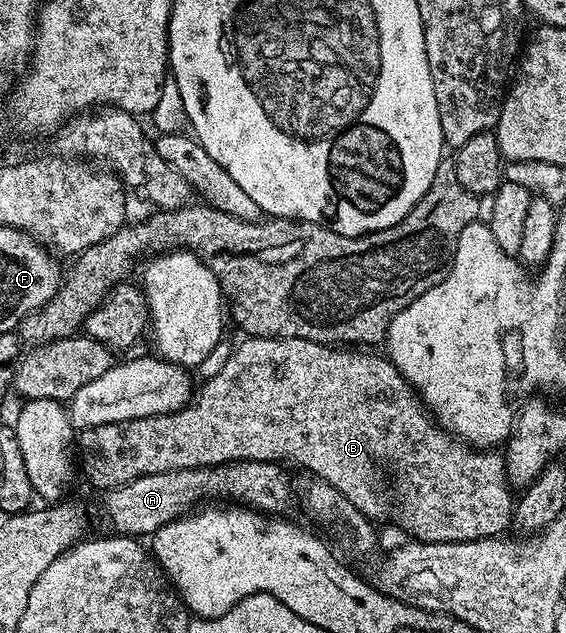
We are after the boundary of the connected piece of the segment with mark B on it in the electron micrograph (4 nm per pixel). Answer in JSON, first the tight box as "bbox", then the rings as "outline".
{"bbox":[77,336,516,544],"outline":[[[247,336],[243,338],[243,341],[238,345],[237,343],[232,347],[229,354],[228,361],[225,362],[225,366],[221,367],[221,372],[217,373],[215,377],[209,377],[209,379],[202,381],[201,387],[198,389],[197,395],[192,399],[190,404],[187,404],[181,410],[176,412],[170,412],[169,414],[157,414],[156,416],[150,416],[149,418],[137,418],[136,420],[130,420],[129,422],[117,422],[116,424],[106,424],[105,426],[97,426],[96,428],[84,428],[78,433],[77,444],[81,449],[81,472],[87,475],[87,480],[95,488],[103,488],[102,490],[110,490],[112,488],[120,488],[123,484],[133,482],[137,478],[145,478],[149,474],[165,474],[169,470],[185,470],[186,468],[213,468],[216,464],[233,464],[237,460],[269,460],[272,462],[288,462],[292,460],[295,464],[300,464],[303,468],[308,468],[311,471],[312,477],[324,480],[332,484],[336,490],[340,492],[343,499],[348,504],[352,504],[361,515],[366,516],[368,520],[372,522],[380,522],[379,520],[392,520],[395,524],[400,524],[405,531],[408,532],[408,537],[414,538],[416,541],[424,544],[456,544],[457,542],[469,542],[470,540],[490,540],[498,537],[508,527],[509,529],[513,524],[513,517],[515,515],[516,497],[511,497],[513,493],[512,485],[507,478],[507,461],[502,455],[498,456],[498,451],[495,450],[480,450],[478,448],[471,447],[470,444],[464,444],[462,440],[451,435],[446,428],[439,427],[434,416],[431,415],[426,404],[417,395],[411,383],[404,378],[399,372],[399,367],[394,364],[391,359],[386,355],[380,354],[380,356],[374,356],[374,351],[371,350],[348,350],[343,346],[332,346],[330,344],[318,344],[317,342],[309,342],[305,338],[261,338],[260,336]]]}

